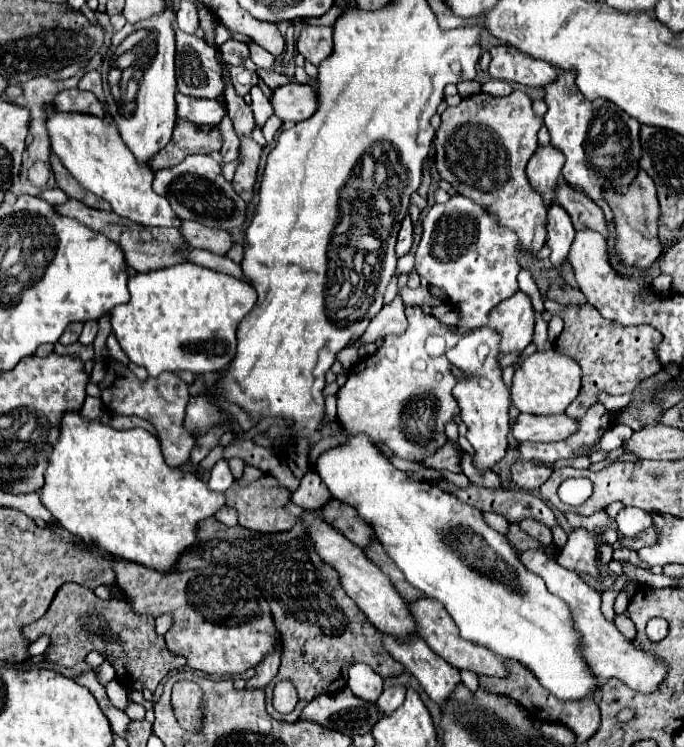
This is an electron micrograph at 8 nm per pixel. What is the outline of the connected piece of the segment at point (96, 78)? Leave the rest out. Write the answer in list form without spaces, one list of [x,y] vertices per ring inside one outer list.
[[[89,71],[89,73],[85,73],[85,75],[81,77],[81,81],[79,81],[77,87],[79,87],[81,91],[91,91],[91,93],[97,95],[99,101],[105,101],[105,97],[103,97],[103,89],[101,89],[101,75],[99,75],[97,71]]]

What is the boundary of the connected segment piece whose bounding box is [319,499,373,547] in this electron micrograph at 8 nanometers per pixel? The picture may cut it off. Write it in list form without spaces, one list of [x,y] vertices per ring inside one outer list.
[[[329,499],[319,509],[329,525],[333,525],[337,531],[341,531],[351,543],[365,547],[369,543],[369,537],[373,537],[373,531],[365,521],[357,515],[357,511],[345,503],[339,503],[337,499]]]

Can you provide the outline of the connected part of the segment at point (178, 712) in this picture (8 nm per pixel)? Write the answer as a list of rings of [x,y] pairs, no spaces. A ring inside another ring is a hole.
[[[177,681],[171,695],[173,713],[179,725],[187,731],[199,729],[199,703],[201,703],[201,689],[193,681]]]

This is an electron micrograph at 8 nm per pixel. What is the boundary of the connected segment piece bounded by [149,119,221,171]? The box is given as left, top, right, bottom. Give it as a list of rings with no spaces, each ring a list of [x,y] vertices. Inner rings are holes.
[[[177,119],[171,143],[163,147],[149,161],[149,167],[153,167],[153,171],[163,167],[173,167],[191,153],[211,153],[219,149],[221,149],[221,135],[217,133],[217,129],[211,129],[209,133],[201,133],[193,123],[185,119]]]

